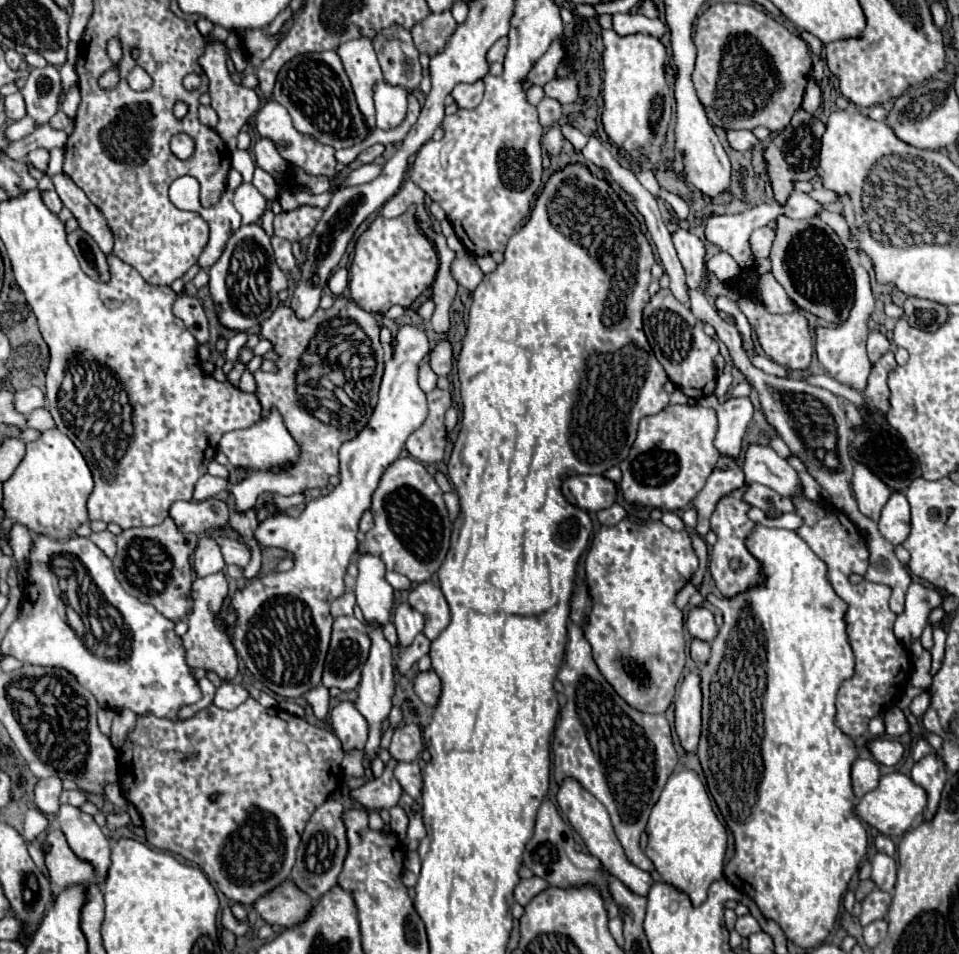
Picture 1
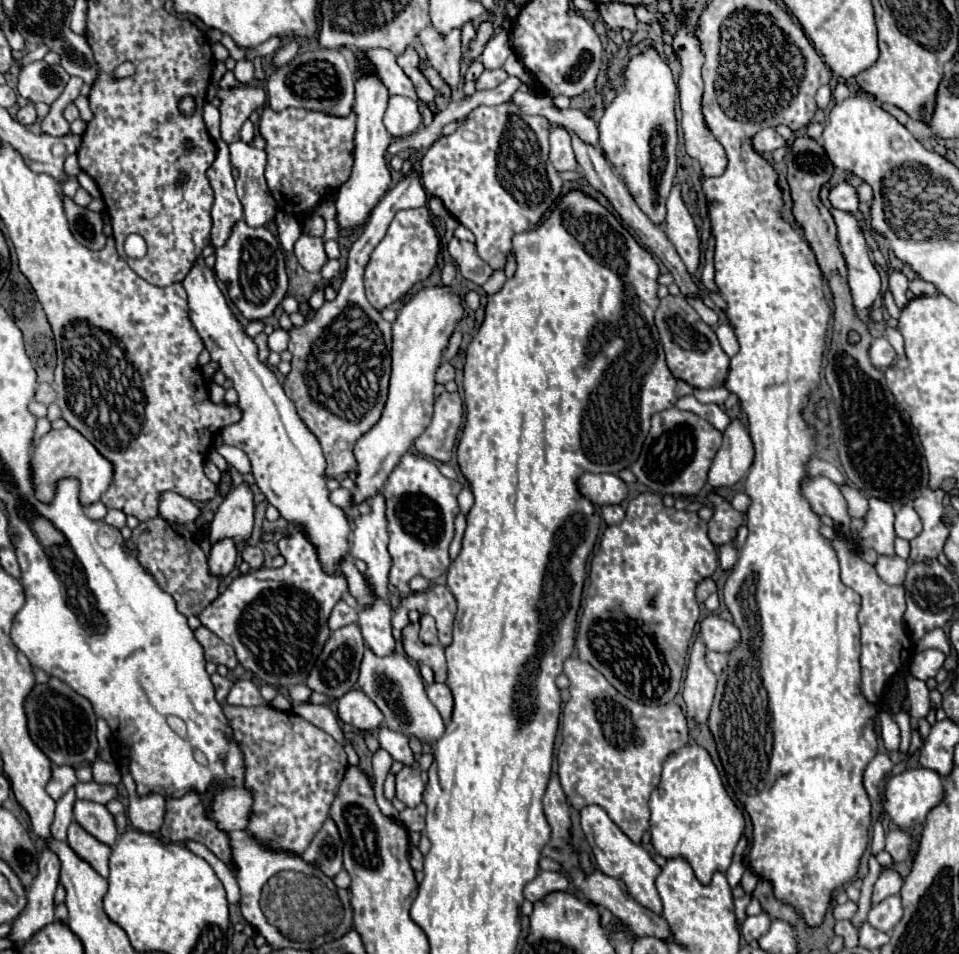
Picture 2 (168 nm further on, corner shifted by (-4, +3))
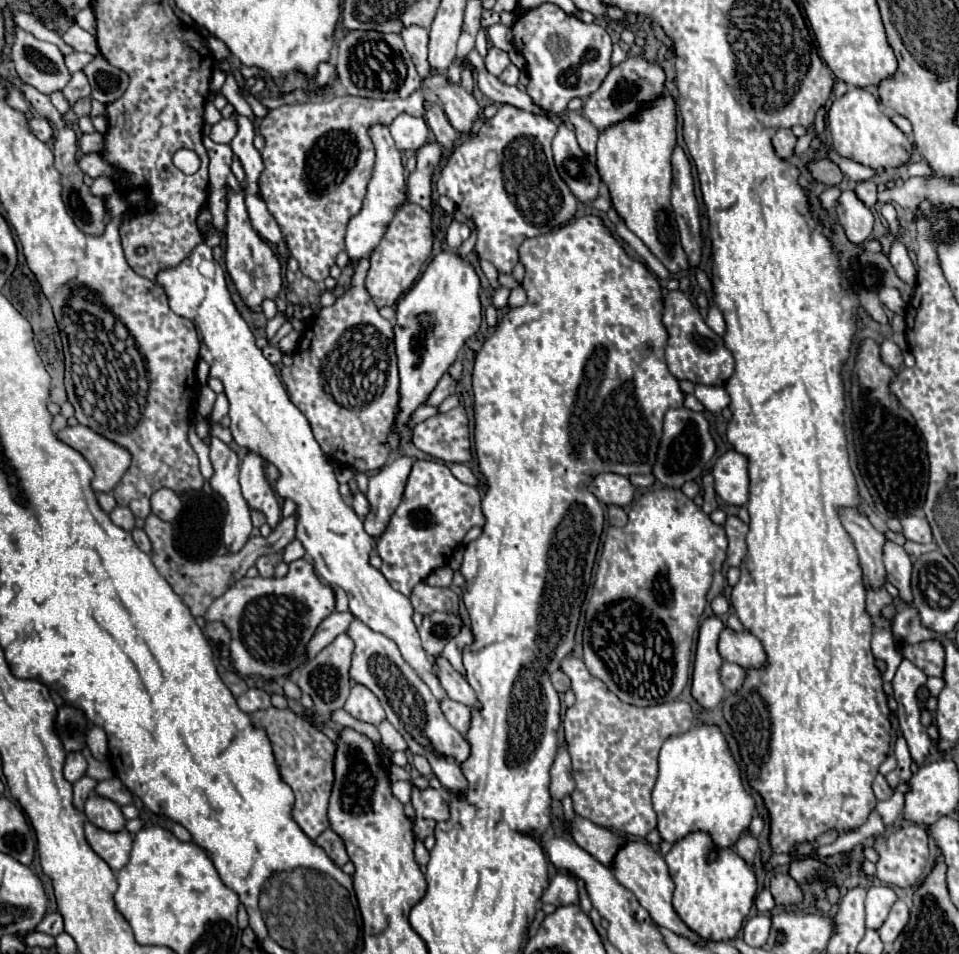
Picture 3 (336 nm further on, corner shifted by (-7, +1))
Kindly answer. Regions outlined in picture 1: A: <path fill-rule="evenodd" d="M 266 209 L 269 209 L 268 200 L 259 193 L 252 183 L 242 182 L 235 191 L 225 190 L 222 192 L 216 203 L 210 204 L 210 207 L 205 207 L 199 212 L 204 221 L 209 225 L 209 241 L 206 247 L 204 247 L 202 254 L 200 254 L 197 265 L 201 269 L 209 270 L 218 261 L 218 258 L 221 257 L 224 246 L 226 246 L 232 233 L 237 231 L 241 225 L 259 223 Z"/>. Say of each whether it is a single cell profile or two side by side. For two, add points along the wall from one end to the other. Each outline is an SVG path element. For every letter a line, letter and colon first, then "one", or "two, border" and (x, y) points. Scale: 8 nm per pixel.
A: two, border (233, 192), (233, 206), (240, 216), (241, 224)

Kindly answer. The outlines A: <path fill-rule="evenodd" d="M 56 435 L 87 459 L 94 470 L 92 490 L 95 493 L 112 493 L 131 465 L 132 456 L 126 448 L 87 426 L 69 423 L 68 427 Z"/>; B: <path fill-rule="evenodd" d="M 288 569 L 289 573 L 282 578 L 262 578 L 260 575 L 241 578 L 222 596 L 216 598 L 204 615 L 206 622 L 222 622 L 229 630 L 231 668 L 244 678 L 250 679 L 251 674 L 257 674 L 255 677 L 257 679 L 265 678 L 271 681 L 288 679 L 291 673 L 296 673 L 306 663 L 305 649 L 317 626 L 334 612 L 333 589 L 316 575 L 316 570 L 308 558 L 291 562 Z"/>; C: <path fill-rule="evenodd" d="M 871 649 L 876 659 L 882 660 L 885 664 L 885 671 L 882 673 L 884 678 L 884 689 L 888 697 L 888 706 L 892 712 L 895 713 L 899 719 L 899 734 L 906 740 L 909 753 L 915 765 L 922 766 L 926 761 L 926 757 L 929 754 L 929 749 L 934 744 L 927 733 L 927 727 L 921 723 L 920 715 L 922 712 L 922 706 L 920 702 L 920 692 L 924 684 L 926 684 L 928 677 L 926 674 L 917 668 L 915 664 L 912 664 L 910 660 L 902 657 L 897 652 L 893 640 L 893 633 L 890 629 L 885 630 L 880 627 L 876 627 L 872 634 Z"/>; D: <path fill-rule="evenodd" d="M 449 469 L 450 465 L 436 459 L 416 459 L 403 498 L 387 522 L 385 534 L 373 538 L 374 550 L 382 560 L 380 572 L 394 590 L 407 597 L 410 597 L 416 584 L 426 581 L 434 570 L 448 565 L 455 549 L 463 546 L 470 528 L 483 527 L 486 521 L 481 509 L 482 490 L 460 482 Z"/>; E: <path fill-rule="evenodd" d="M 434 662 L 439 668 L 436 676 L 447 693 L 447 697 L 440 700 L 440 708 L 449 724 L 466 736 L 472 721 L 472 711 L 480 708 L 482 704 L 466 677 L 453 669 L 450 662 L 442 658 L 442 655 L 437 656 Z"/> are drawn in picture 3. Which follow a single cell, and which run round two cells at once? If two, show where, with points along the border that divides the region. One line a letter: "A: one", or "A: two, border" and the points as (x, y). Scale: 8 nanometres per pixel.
A: one
B: one
C: two, border (902, 657), (892, 675), (891, 681), (892, 698), (896, 704), (895, 712)
D: one
E: two, border (447, 697), (459, 701), (472, 710)

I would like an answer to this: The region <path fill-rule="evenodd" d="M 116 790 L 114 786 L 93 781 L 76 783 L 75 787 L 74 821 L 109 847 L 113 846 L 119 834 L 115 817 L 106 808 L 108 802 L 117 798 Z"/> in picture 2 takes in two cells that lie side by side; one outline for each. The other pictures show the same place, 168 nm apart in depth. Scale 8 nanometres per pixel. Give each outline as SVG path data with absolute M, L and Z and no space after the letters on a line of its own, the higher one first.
M97 782L76 783L75 797L78 800L86 800L106 805L112 799L117 798L117 788Z
M76 799L73 819L103 844L111 847L116 842L119 832L115 826L115 817L110 814L106 805Z

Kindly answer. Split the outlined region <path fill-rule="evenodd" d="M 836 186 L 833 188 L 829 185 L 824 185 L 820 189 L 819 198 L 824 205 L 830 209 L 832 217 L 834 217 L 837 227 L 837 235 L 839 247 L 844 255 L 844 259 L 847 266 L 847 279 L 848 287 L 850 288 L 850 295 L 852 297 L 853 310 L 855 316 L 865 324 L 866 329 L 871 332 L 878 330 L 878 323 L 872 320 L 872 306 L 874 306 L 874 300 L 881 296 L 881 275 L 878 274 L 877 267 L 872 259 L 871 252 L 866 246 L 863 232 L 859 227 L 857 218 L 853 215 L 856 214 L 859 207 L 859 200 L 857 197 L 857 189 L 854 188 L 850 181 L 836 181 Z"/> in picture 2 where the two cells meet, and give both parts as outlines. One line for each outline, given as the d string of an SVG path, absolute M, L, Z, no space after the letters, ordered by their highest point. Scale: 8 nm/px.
M836 181L836 186L830 186L827 200L834 209L841 209L842 212L856 214L859 207L857 189L850 181Z
M824 185L820 189L819 198L822 200L824 205L830 209L832 217L834 217L835 224L837 227L837 235L839 247L844 255L844 259L847 266L847 279L848 287L850 288L850 295L852 297L853 310L855 316L865 324L866 329L871 332L878 330L878 323L872 320L872 306L874 306L874 300L881 296L881 275L878 274L877 267L872 259L871 252L866 246L863 232L859 227L857 218L849 213L842 212L841 209L834 209L827 200L827 194L829 193L830 186Z

